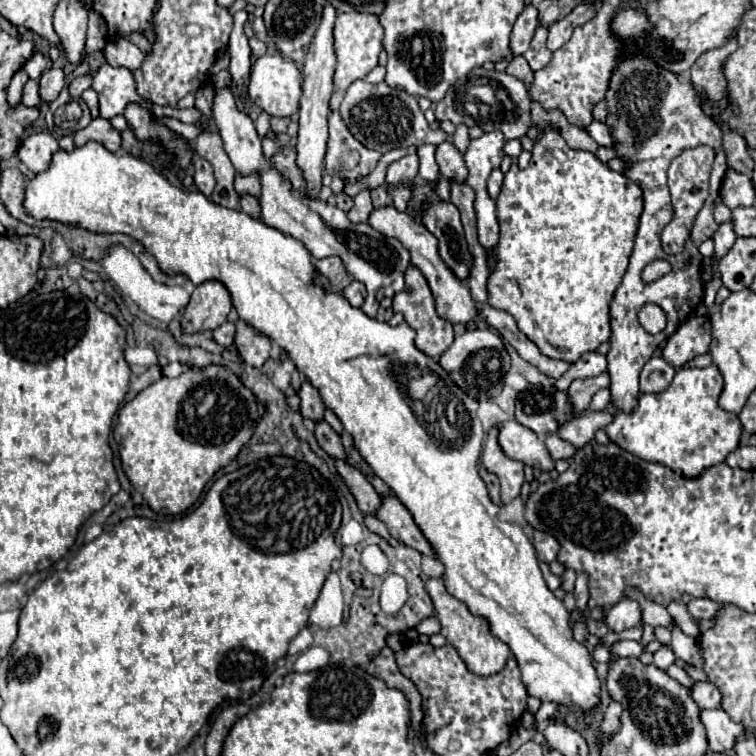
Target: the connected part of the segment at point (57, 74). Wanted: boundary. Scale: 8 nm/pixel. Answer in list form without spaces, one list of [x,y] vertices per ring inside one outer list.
[[[52,67],[52,69],[42,73],[42,77],[40,77],[40,97],[42,97],[42,101],[46,101],[46,103],[54,101],[60,95],[62,87],[64,87],[64,71],[62,69]]]

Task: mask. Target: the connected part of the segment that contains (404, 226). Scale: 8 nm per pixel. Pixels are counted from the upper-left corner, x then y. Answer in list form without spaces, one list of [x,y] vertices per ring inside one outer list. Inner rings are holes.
[[[380,207],[380,209],[374,209],[370,213],[368,223],[376,231],[384,233],[386,237],[398,239],[410,251],[412,263],[424,273],[424,277],[430,283],[430,289],[432,289],[432,295],[434,295],[434,303],[436,303],[436,313],[440,317],[444,317],[450,323],[462,323],[462,325],[472,325],[472,323],[478,321],[480,311],[478,311],[476,303],[472,301],[472,297],[468,293],[468,287],[444,265],[444,261],[442,261],[442,257],[438,253],[438,241],[436,241],[436,237],[420,221],[412,219],[408,213],[396,211],[394,207]]]

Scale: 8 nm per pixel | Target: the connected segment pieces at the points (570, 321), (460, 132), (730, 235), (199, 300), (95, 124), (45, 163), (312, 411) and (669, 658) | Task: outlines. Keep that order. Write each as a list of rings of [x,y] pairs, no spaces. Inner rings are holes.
[[[544,131],[538,137],[538,141],[534,143],[530,165],[526,169],[518,169],[518,165],[512,163],[508,173],[504,175],[502,189],[496,199],[500,239],[498,239],[496,247],[492,249],[492,271],[488,277],[488,305],[508,311],[516,319],[518,329],[550,359],[562,359],[562,361],[574,363],[580,359],[580,355],[584,355],[588,351],[596,351],[596,347],[600,343],[610,339],[610,315],[608,315],[610,301],[614,297],[616,287],[622,281],[626,267],[628,267],[628,259],[630,259],[630,253],[634,247],[634,237],[636,237],[636,229],[638,229],[638,221],[640,221],[640,213],[642,213],[642,203],[644,203],[642,189],[634,181],[630,181],[628,177],[624,177],[618,171],[608,169],[592,153],[580,151],[580,149],[570,149],[558,131]]]
[[[458,125],[454,137],[452,137],[452,143],[456,145],[456,149],[460,149],[460,153],[464,153],[468,149],[468,143],[470,143],[470,137],[468,137],[468,127],[466,125]]]
[[[726,221],[718,227],[718,231],[714,233],[714,243],[716,243],[716,249],[714,249],[714,259],[718,261],[730,247],[732,247],[732,241],[736,241],[736,233],[734,233],[734,225],[732,221]]]
[[[206,281],[194,289],[192,299],[184,309],[182,331],[188,335],[202,333],[206,329],[214,331],[226,321],[230,309],[232,299],[228,289],[220,281]]]
[[[102,117],[92,119],[84,129],[80,129],[80,131],[74,133],[74,145],[76,145],[76,147],[82,147],[82,145],[88,143],[90,139],[102,143],[102,145],[104,145],[108,151],[112,151],[112,153],[120,151],[120,143],[122,143],[120,133],[110,125],[110,121],[106,121],[106,119],[102,119]]]
[[[34,133],[18,149],[20,161],[28,167],[32,175],[46,171],[52,163],[52,155],[60,149],[58,141],[50,133]]]
[[[308,379],[302,381],[302,387],[300,387],[298,395],[300,395],[300,401],[302,401],[302,403],[300,403],[300,413],[302,413],[302,417],[312,419],[312,421],[324,419],[324,401],[322,401],[318,389],[314,389]]]
[[[662,645],[656,653],[654,653],[654,665],[658,667],[658,669],[668,669],[672,663],[676,661],[676,657],[674,657],[674,651],[670,649],[670,647],[666,647],[666,645]]]

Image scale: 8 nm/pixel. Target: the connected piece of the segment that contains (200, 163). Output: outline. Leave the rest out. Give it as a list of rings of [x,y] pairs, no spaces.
[[[198,157],[194,161],[194,183],[198,187],[200,193],[204,193],[206,197],[212,195],[214,187],[216,187],[216,179],[214,179],[214,173],[212,173],[212,165],[208,159],[202,159]]]

